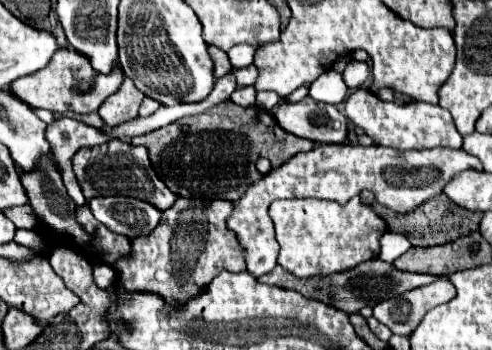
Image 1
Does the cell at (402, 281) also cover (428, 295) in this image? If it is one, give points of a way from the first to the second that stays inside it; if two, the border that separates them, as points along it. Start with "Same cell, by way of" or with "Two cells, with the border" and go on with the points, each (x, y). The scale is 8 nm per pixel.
Two cells, with the border (374, 307), (378, 302), (382, 302), (382, 300), (389, 300), (410, 290), (427, 286), (432, 284), (432, 282), (439, 281), (441, 277)

